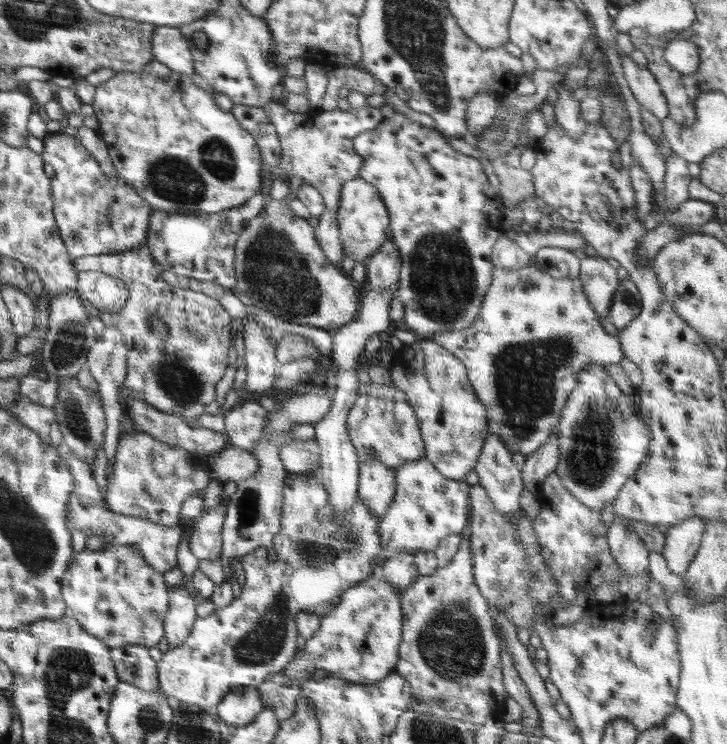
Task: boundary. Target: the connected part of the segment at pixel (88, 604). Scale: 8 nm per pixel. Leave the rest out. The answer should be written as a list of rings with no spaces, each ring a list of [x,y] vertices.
[[[129,544],[105,547],[101,551],[85,549],[74,554],[61,582],[61,593],[67,606],[66,614],[75,618],[86,633],[95,636],[110,649],[139,645],[155,650],[164,637],[164,617],[169,607],[169,587],[163,573],[154,570],[141,552]]]

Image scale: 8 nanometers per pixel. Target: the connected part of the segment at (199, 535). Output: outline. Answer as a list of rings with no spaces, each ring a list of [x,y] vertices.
[[[220,503],[210,512],[195,519],[194,532],[190,536],[190,552],[199,560],[214,560],[220,557],[222,548],[221,530],[227,508]]]

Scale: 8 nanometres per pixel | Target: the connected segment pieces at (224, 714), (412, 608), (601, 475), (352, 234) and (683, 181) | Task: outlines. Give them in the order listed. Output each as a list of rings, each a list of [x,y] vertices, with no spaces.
[[[256,688],[233,690],[216,707],[217,716],[229,725],[244,727],[254,721],[264,708]]]
[[[462,539],[454,558],[448,564],[436,569],[431,575],[419,576],[401,593],[403,623],[399,660],[394,672],[410,685],[414,702],[456,697],[468,710],[477,711],[472,712],[472,720],[476,728],[481,728],[488,717],[503,713],[509,696],[503,682],[502,647],[494,633],[490,616],[492,608],[474,581],[470,541]]]
[[[588,365],[584,371],[580,371],[577,374],[577,385],[572,389],[572,392],[569,394],[568,399],[564,403],[564,408],[561,410],[561,417],[559,423],[557,424],[558,433],[560,433],[560,443],[559,443],[559,461],[557,467],[555,468],[555,474],[559,476],[562,486],[566,487],[566,490],[569,490],[582,504],[589,506],[592,509],[602,509],[605,504],[613,503],[620,492],[622,486],[625,485],[625,482],[639,469],[649,454],[650,447],[650,436],[651,432],[646,423],[643,421],[643,418],[640,416],[637,411],[637,404],[635,403],[635,398],[626,395],[619,387],[616,385],[616,382],[604,369],[604,365]]]
[[[356,177],[342,187],[338,211],[338,229],[343,255],[354,259],[354,262],[366,261],[378,252],[380,246],[391,237],[390,216],[386,205],[382,203],[382,196],[370,183]]]
[[[672,152],[671,157],[664,157],[666,212],[674,212],[682,203],[690,199],[689,185],[692,179],[688,163]]]

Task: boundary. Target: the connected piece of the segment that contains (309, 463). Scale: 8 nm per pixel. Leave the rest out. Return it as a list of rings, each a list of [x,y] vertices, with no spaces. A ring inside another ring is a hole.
[[[313,440],[294,441],[283,446],[280,456],[288,473],[314,474],[320,470],[320,447]]]

